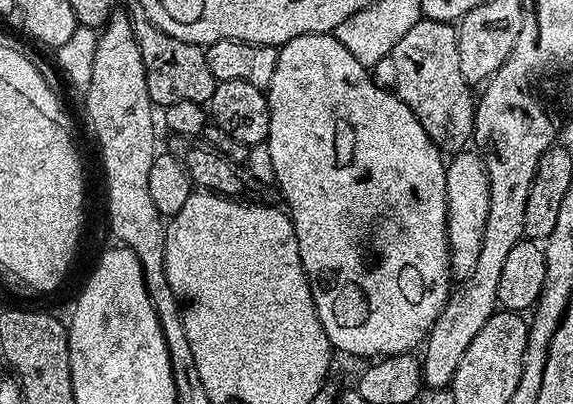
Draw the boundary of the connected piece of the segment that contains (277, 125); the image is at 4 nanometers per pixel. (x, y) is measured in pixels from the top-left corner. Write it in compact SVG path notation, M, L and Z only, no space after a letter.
M332 33L328 34L304 34L303 36L295 36L284 46L280 47L277 52L277 63L275 64L275 76L271 76L271 84L267 87L267 97L269 100L269 115L271 116L271 124L269 125L269 151L271 152L271 168L273 169L272 181L277 182L277 186L281 189L281 194L285 197L284 205L287 207L289 219L293 222L293 231L295 232L295 240L299 244L299 260L301 267L305 273L305 279L309 282L311 288L311 296L315 304L315 312L319 316L319 324L323 326L323 332L327 332L327 340L330 347L334 351L342 350L345 354L354 354L357 358L365 358L364 360L380 360L382 358L390 358L396 354L407 354L416 351L418 347L424 343L429 336L429 330L433 327L433 322L441 315L443 308L447 304L451 293L451 285L449 286L449 278L454 277L451 265L451 255L449 252L449 217L447 216L447 176L445 175L446 159L443 157L442 151L437 149L431 139L427 136L427 132L423 128L423 124L415 116L415 112L411 112L411 108L407 108L407 104L403 104L403 100L399 100L389 90L384 90L378 86L372 73L363 65L359 64L359 60L355 60L355 56L351 56L351 52L347 52L347 48L343 48L343 44L339 44L339 40Z

